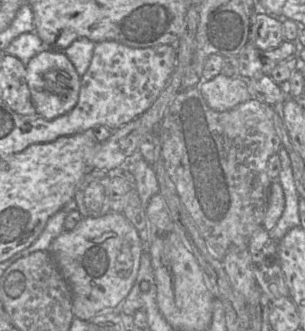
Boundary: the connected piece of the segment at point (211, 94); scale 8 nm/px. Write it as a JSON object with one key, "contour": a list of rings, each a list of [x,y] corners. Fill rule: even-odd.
{"contour":[[[221,73],[209,81],[202,81],[198,88],[209,107],[217,112],[229,111],[251,99],[246,81]]]}

